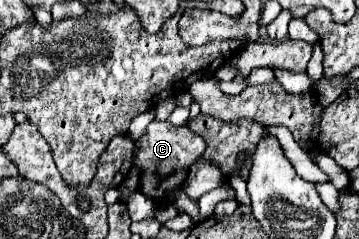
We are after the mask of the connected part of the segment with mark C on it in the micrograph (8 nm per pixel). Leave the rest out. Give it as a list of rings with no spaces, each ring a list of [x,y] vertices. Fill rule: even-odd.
[[[153,120],[147,128],[147,132],[135,142],[135,156],[133,162],[141,166],[139,176],[139,190],[153,198],[159,206],[165,204],[167,194],[175,188],[181,188],[181,184],[187,180],[187,168],[203,154],[205,142],[201,136],[193,134],[187,126],[171,126],[169,122]]]

